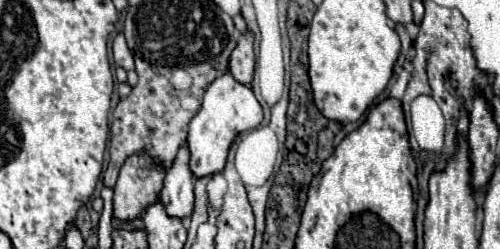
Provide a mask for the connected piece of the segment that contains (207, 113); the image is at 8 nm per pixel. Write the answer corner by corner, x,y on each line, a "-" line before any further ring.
224,73
214,79
202,99
202,107
190,123
188,131
188,147
190,147
190,169
196,177
206,177
224,169
228,147
236,139
238,133
250,131
262,123
262,105
248,85
238,83
232,73

